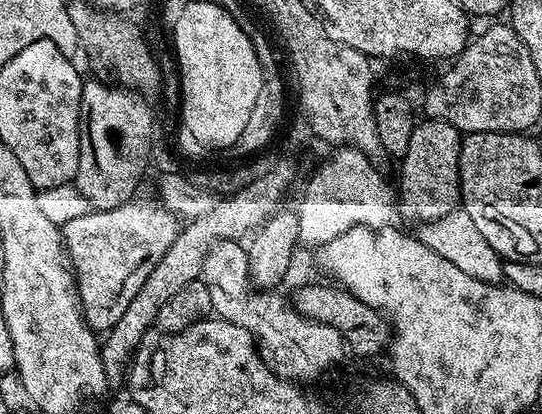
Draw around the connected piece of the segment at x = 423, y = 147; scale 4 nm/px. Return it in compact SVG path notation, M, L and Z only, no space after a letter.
M420 120L413 127L409 147L401 158L399 189L397 185L397 213L407 221L422 223L436 221L449 215L460 204L459 146L461 134L447 121Z

